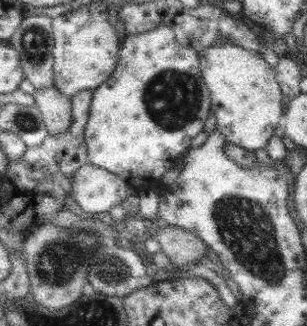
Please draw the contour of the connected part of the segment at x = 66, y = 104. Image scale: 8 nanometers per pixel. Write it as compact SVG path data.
M54 87L36 89L34 93L49 130L54 136L64 136L74 126L73 98Z

